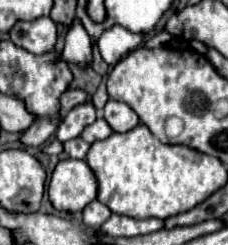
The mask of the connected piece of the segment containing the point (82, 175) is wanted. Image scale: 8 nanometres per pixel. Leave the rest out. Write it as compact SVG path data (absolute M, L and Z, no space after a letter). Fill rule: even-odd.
M61 160L49 182L49 200L59 212L79 212L97 198L97 178L85 160Z

